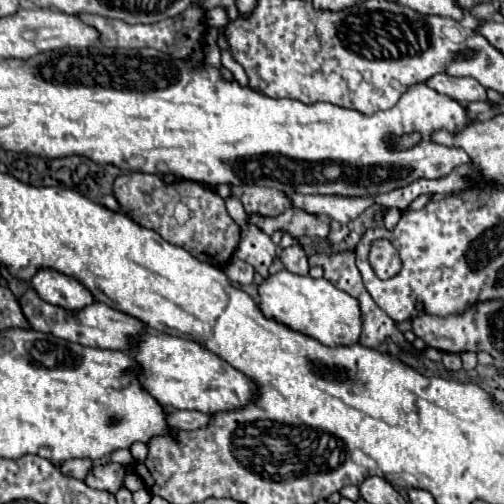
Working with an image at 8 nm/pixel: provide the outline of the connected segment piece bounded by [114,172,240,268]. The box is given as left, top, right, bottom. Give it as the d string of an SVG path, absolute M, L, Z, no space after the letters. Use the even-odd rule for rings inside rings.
M130 172L114 180L114 196L118 198L122 210L128 212L130 218L134 218L138 224L158 232L170 244L190 250L192 256L208 254L214 260L214 264L220 268L226 266L226 262L230 260L230 256L234 254L238 246L240 230L234 224L234 220L228 216L224 198L212 188L206 188L202 184L194 184L188 180L166 186L162 178L156 174ZM180 202L186 204L190 210L186 222L178 222L174 216L174 208Z

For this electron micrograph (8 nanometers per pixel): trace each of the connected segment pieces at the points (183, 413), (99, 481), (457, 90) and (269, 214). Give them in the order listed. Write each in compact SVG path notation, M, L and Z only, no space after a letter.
M170 410L168 416L168 424L174 428L182 428L182 430L198 430L198 428L206 428L210 424L212 416L208 414L200 414L200 412L192 412L192 410Z
M98 462L92 466L92 470L86 476L86 484L94 490L106 490L110 494L116 494L124 486L126 468L116 462Z
M434 74L426 82L426 86L436 90L438 94L446 94L464 104L488 100L486 88L480 86L480 82L474 78L456 78L456 76L448 76L448 74Z
M230 186L230 192L234 198L238 198L244 204L246 214L260 214L264 218L276 218L284 214L288 208L292 208L290 196L276 188L266 186Z

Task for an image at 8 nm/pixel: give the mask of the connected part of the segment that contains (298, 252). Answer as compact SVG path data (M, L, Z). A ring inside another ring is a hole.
M288 246L288 248L282 248L280 250L280 260L284 264L284 268L292 274L298 274L298 276L308 276L309 263L302 246Z

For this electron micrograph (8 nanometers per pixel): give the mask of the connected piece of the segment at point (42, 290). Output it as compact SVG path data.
M38 270L32 278L32 288L36 288L36 294L48 304L72 312L78 312L94 302L90 290L82 282L54 270Z

